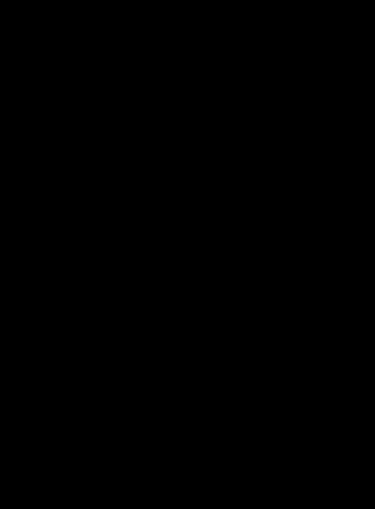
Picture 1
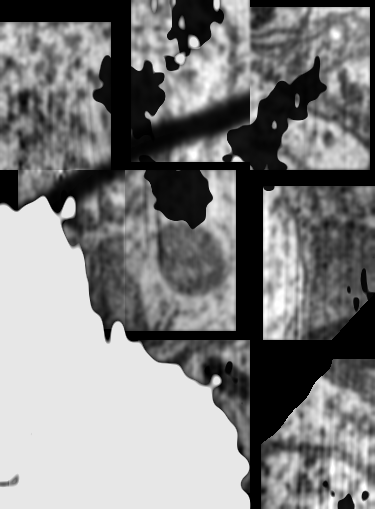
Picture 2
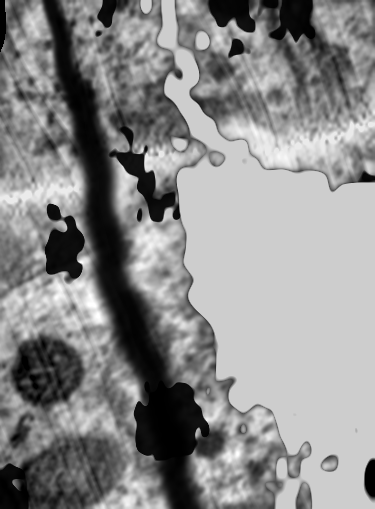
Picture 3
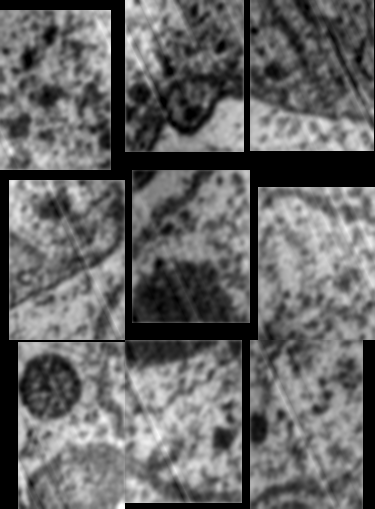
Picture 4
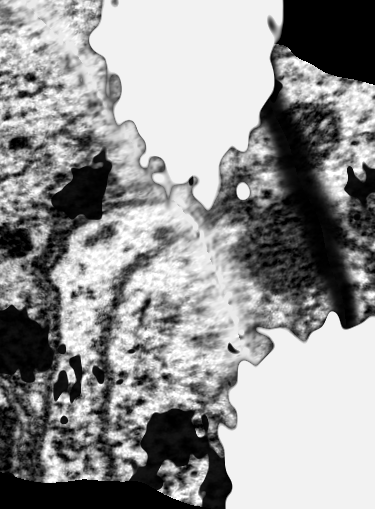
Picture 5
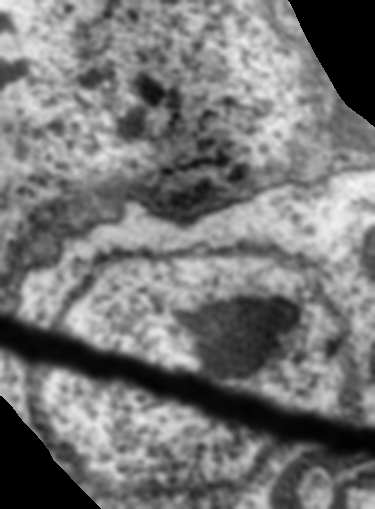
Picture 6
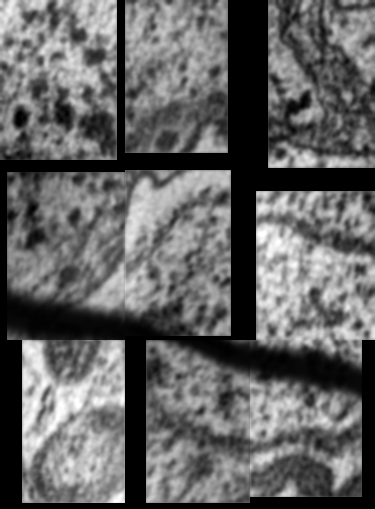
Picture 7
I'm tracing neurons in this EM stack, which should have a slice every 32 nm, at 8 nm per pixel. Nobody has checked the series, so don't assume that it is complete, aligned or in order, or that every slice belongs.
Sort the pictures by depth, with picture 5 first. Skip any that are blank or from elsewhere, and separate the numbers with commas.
5, 3, 4, 2, 7, 6

